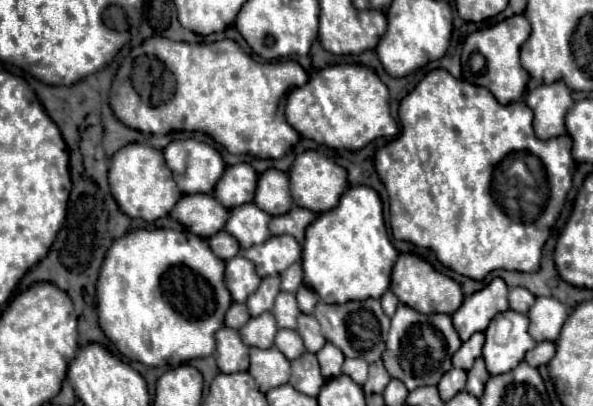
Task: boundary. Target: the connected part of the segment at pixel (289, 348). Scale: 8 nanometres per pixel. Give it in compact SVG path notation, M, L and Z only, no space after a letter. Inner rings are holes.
M279 330L275 336L275 346L283 352L287 360L295 360L305 352L303 340L295 330Z

